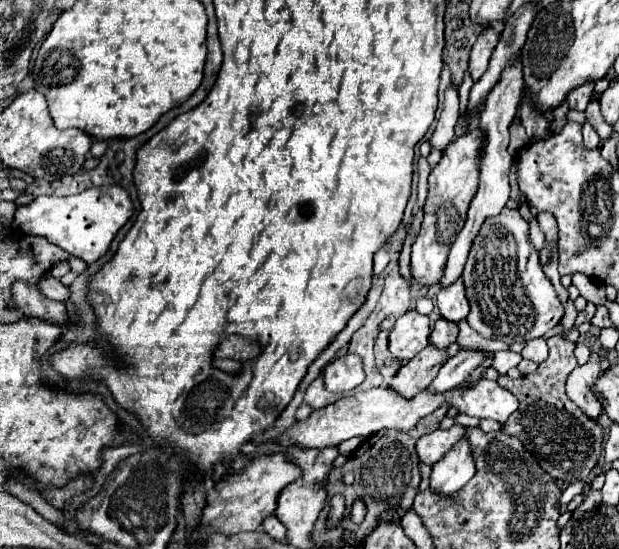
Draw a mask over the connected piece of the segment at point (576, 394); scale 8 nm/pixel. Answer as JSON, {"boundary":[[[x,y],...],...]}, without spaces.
{"boundary":[[[592,352],[588,362],[584,366],[574,368],[566,380],[568,398],[574,404],[578,404],[594,420],[598,420],[598,416],[602,412],[602,404],[600,404],[598,396],[592,392],[594,380],[598,380],[598,376],[600,376],[600,362],[602,362],[602,358]]]}

